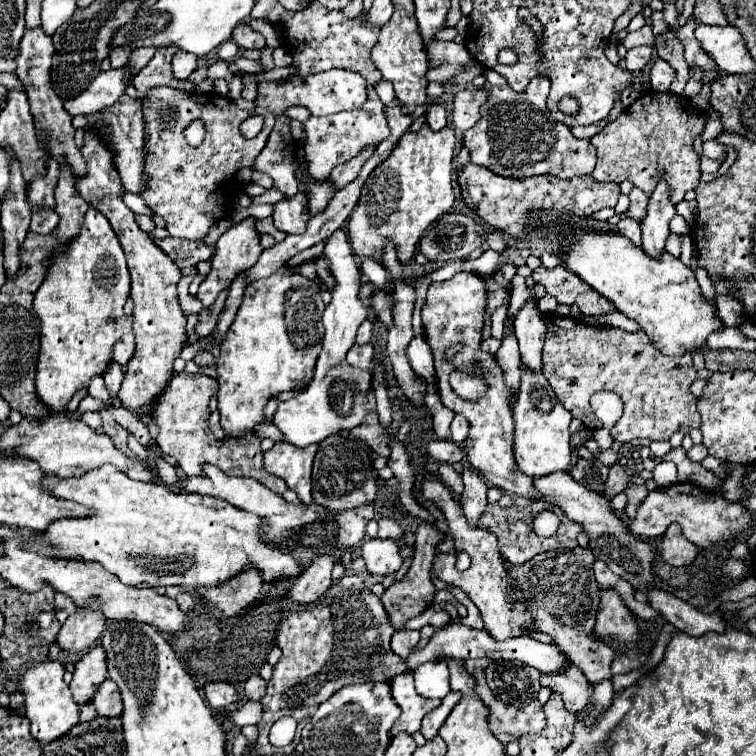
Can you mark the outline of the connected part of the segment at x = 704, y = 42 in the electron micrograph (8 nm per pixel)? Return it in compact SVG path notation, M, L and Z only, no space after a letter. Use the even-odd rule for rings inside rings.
M727 24L727 26L697 26L697 40L705 54L709 54L715 64L727 74L745 74L755 68L751 54L745 48L745 40L741 32Z

